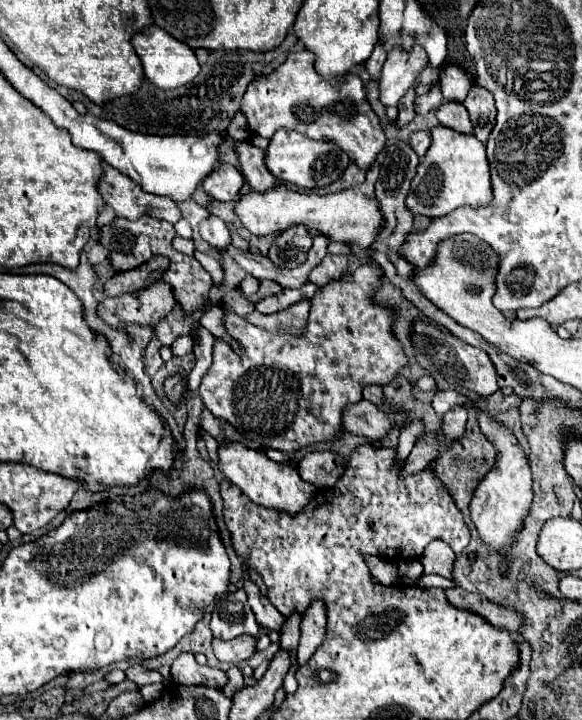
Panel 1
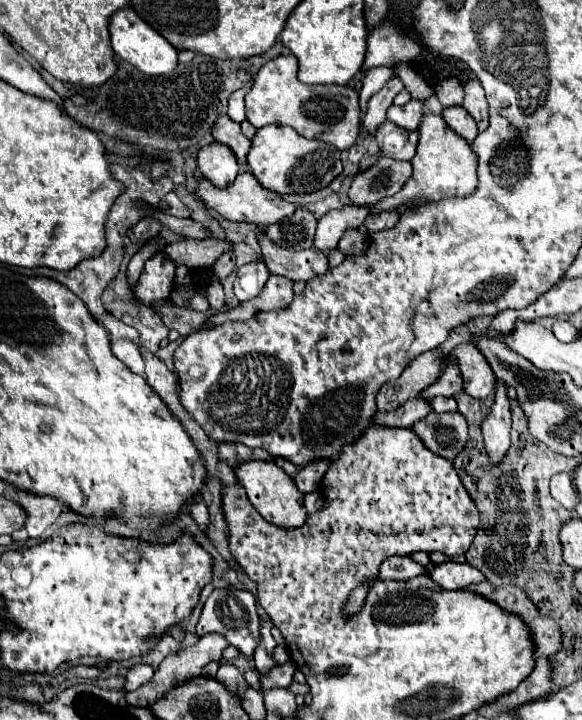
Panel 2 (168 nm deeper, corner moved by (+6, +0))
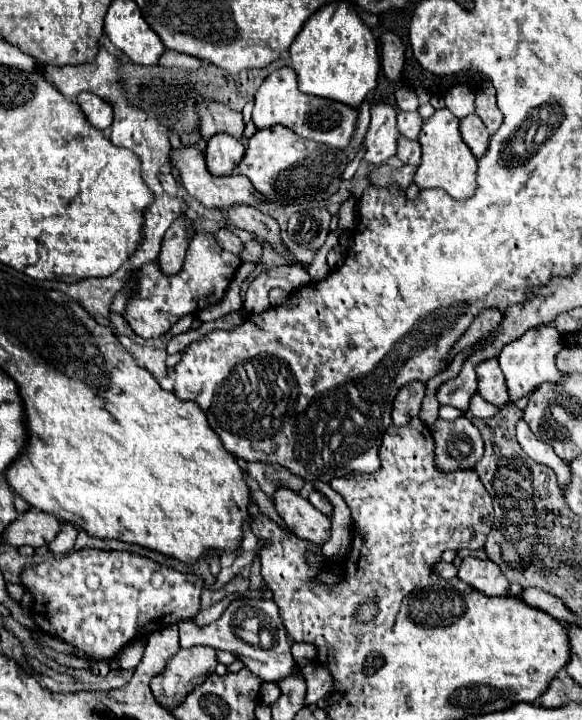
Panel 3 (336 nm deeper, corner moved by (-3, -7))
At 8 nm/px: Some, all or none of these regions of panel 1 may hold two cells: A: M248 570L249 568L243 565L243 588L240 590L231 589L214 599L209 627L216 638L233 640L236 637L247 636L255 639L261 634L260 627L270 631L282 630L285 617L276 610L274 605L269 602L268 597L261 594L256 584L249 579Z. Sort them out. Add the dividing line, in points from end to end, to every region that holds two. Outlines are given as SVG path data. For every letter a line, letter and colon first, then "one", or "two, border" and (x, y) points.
A: two, border (244, 587), (247, 601), (253, 611), (256, 622), (261, 626)

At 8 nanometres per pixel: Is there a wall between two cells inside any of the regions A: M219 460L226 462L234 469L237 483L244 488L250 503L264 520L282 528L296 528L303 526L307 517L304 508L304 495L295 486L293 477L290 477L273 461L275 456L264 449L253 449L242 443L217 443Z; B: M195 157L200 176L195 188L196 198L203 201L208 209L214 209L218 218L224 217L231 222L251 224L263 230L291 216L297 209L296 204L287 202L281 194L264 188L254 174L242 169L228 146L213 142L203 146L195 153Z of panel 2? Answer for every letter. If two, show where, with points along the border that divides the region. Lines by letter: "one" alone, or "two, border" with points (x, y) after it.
A: two, border (272, 461), (244, 461), (234, 469)
B: two, border (242, 170), (229, 185), (222, 188), (205, 178), (200, 178)

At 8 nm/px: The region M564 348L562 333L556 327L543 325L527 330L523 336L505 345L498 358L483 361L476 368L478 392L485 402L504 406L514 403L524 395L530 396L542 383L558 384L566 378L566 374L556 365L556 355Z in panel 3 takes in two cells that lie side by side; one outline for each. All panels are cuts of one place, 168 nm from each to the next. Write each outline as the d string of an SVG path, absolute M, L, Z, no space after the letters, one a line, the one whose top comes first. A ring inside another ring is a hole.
M549 325L529 329L523 336L503 347L499 352L498 361L508 387L510 403L514 403L524 395L530 396L535 388L542 386L542 383L558 384L566 378L566 374L562 373L555 361L562 348L564 348L562 333Z
M498 358L483 361L476 368L476 372L478 392L485 402L495 406L504 406L510 403L508 387Z

